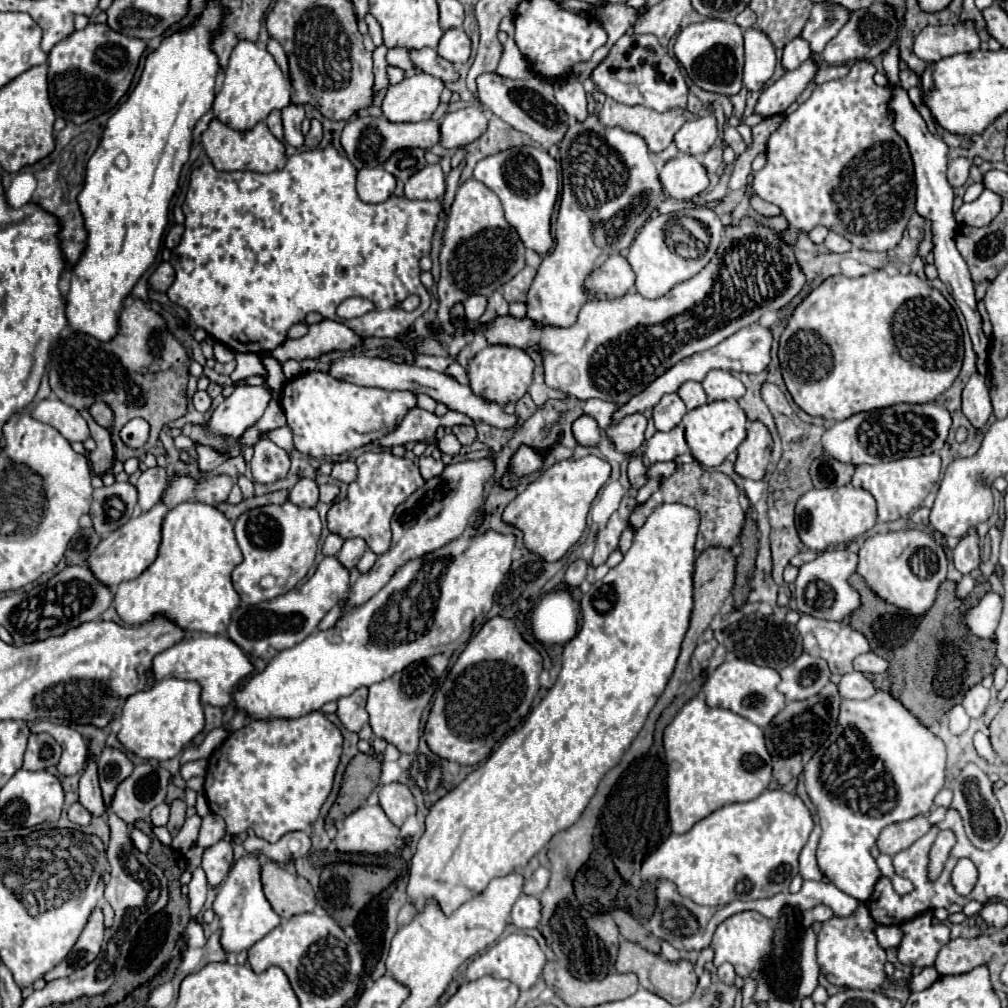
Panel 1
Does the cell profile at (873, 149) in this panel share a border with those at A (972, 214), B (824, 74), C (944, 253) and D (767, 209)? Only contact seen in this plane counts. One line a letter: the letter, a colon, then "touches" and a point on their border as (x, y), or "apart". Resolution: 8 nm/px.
A: apart
B: touches (837, 78)
C: touches (907, 147)
D: touches (768, 201)

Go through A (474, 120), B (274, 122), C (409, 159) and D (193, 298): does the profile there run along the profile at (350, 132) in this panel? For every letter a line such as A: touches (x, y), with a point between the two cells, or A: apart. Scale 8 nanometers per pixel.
A: touches (439, 132)
B: apart
C: touches (399, 149)
D: touches (351, 162)

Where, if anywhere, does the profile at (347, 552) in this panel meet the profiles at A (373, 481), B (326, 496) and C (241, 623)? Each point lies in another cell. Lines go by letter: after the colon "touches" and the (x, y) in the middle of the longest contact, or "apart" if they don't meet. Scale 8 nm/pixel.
A: touches (358, 538)
B: apart
C: touches (341, 564)

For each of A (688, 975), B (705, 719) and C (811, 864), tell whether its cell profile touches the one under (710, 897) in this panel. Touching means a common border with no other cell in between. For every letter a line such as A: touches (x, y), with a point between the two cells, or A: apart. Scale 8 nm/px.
A: apart
B: touches (721, 807)
C: touches (803, 847)

